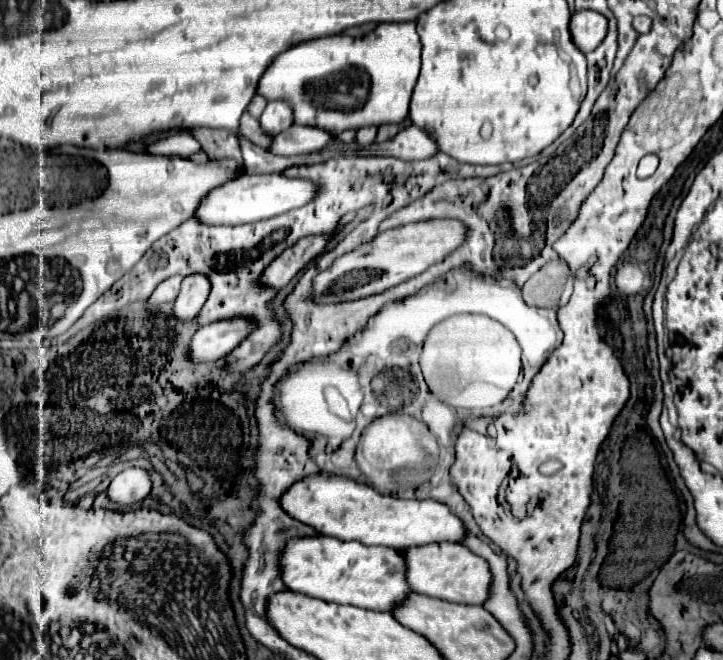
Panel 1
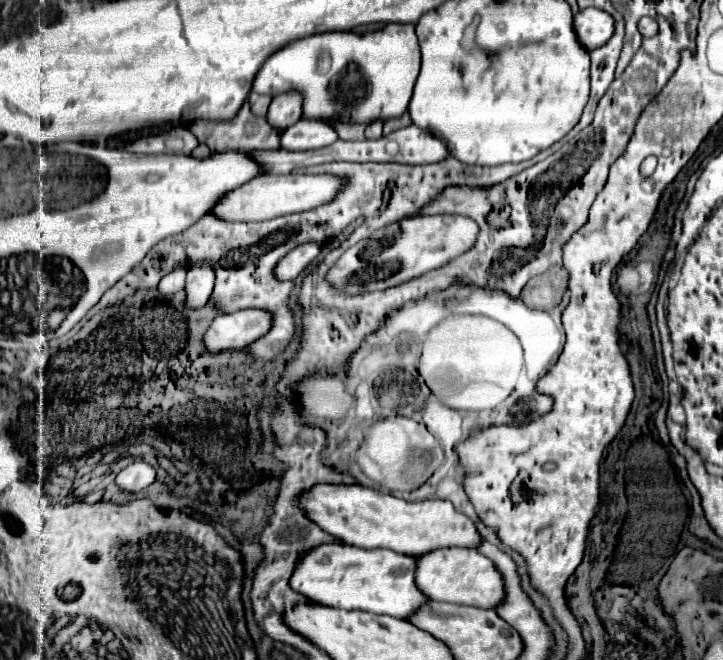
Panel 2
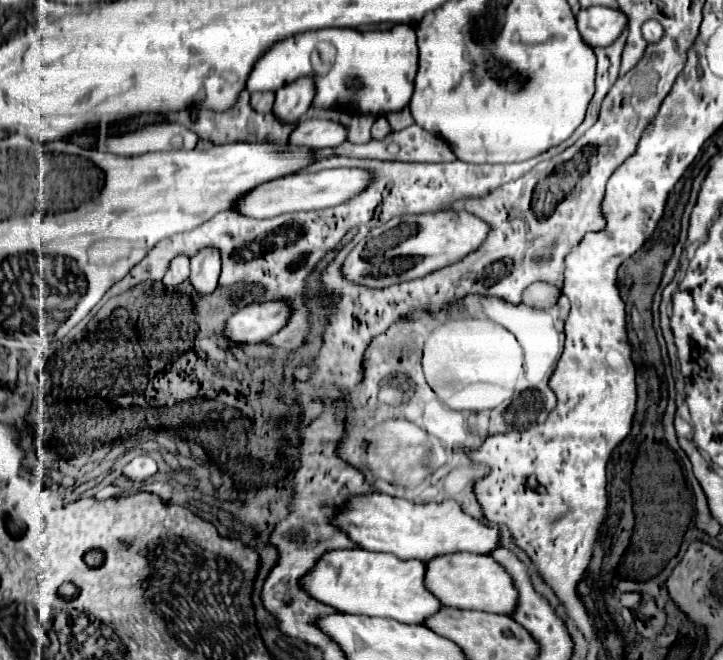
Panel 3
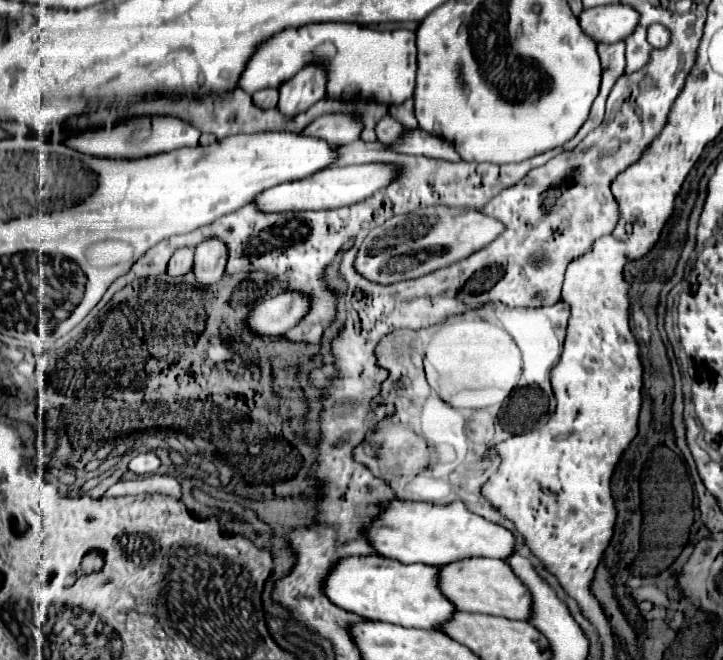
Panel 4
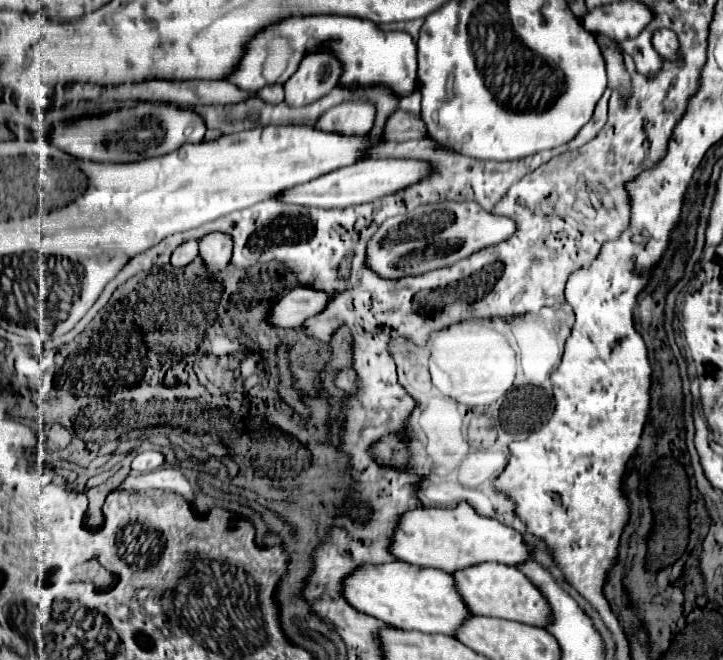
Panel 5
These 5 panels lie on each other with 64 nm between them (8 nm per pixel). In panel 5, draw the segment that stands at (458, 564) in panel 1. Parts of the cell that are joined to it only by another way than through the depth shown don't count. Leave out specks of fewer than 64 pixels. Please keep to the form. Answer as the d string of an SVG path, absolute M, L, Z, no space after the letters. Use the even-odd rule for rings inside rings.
M492 562L478 564L474 568L456 572L454 580L456 580L458 592L462 594L472 614L514 620L514 622L536 626L536 628L546 628L546 624L552 622L552 608L546 596L542 596L542 592L514 566L492 564Z

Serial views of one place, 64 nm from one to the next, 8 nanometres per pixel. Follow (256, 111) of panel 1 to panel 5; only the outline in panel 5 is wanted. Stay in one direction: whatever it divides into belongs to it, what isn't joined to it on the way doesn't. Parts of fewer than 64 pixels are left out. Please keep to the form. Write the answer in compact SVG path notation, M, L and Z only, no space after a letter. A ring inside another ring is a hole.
M272 84L272 86L264 86L258 92L258 98L264 98L264 102L272 102L278 104L284 100L284 84Z

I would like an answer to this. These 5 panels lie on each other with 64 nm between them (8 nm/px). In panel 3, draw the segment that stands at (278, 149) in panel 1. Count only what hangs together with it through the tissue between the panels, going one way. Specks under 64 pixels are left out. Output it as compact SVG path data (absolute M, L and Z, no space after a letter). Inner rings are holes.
M310 118L298 124L288 142L310 148L328 148L342 144L342 136L348 136L348 130L340 122Z

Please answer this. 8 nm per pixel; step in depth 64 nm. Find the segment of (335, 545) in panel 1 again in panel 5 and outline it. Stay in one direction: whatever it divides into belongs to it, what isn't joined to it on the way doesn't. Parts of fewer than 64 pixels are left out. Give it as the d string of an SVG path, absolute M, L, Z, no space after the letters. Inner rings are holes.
M406 562L358 568L344 580L344 596L348 596L348 602L360 612L368 612L370 616L376 616L400 630L456 636L464 620L472 618L472 612L468 612L460 592L456 592L452 574Z

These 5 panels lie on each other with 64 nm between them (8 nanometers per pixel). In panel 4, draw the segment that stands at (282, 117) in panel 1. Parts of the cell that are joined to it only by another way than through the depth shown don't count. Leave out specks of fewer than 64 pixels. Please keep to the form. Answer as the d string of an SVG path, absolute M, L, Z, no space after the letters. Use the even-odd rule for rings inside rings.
M308 64L304 70L300 70L294 78L290 78L278 88L280 112L294 116L308 110L314 102L326 96L326 82L328 72L318 64Z

